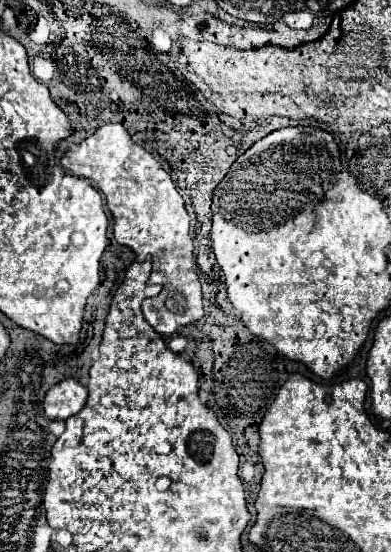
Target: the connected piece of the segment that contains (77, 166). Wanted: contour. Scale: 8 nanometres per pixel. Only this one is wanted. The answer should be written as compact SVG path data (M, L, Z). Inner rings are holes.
M105 124L99 130L95 130L89 138L85 138L75 150L67 150L61 158L61 166L75 176L85 176L89 180L95 180L93 184L103 192L107 200L107 208L113 214L115 240L135 250L137 256L151 256L153 270L149 284L161 284L163 290L159 296L147 298L143 302L143 316L155 328L155 332L161 336L171 336L179 326L195 324L197 320L201 320L203 318L201 284L197 272L193 270L195 262L193 262L193 240L189 234L189 214L171 176L161 168L161 164L153 158L153 154L137 146L121 124Z

